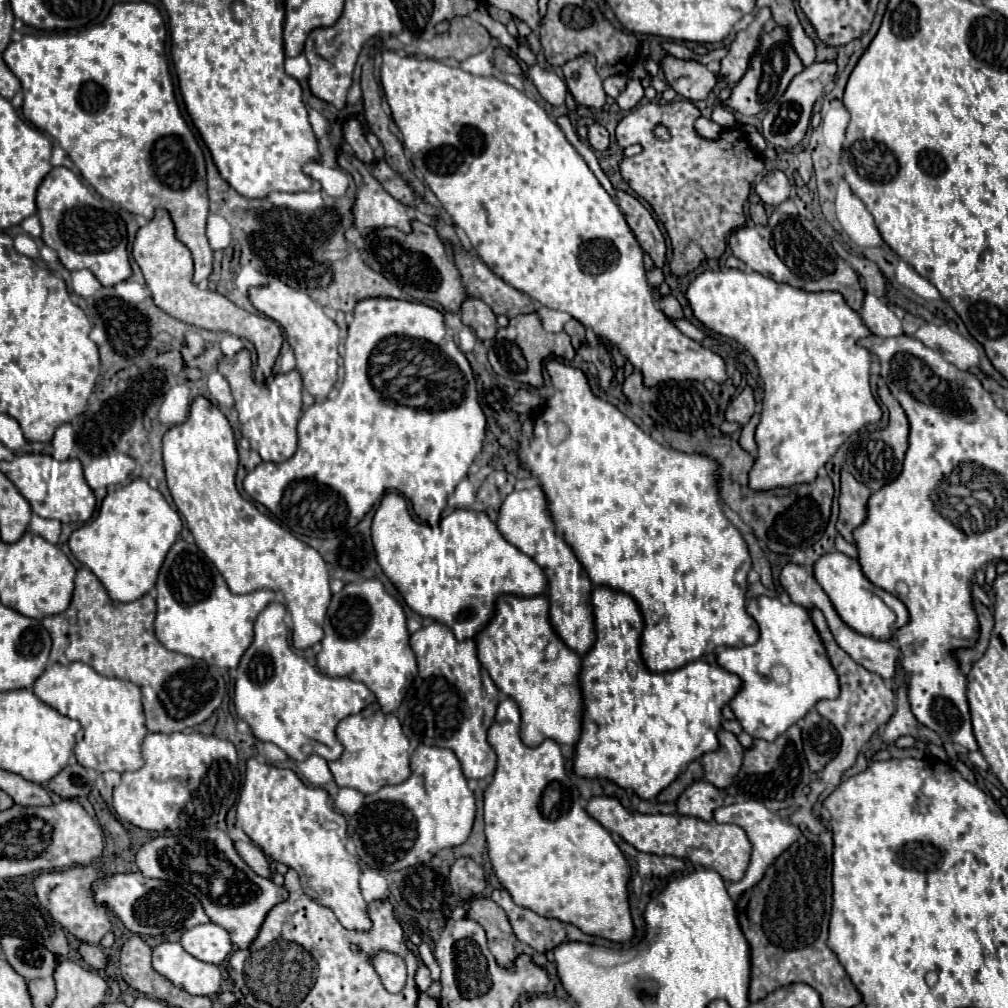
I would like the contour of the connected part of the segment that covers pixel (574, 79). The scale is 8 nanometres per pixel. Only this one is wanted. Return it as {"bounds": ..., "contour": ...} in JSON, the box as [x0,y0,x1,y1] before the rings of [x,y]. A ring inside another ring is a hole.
{"bounds":[562,54,606,110],"contour":[[[582,54],[562,66],[564,80],[568,86],[568,92],[574,96],[576,104],[584,108],[596,108],[600,110],[606,102],[606,92],[602,90],[602,80],[596,74],[594,68],[594,56]]]}

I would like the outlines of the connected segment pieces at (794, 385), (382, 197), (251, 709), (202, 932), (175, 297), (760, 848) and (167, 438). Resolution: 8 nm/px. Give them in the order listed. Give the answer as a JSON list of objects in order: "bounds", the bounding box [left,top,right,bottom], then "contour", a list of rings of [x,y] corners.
[{"bounds":[686,270,882,490],"contour":[[[722,270],[698,274],[688,290],[686,300],[694,318],[716,334],[736,340],[746,348],[758,366],[764,396],[760,422],[756,426],[756,462],[748,474],[752,490],[790,488],[814,482],[818,470],[834,456],[836,448],[868,422],[878,422],[882,410],[870,390],[870,352],[856,342],[870,336],[858,312],[854,312],[838,292],[804,292],[788,284],[778,284],[758,272]]]},{"bounds":[338,152,416,234],"contour":[[[338,152],[338,164],[342,170],[350,172],[352,178],[354,178],[354,184],[358,188],[358,194],[356,194],[356,202],[354,202],[354,208],[352,208],[352,214],[354,214],[354,222],[358,226],[358,230],[362,234],[368,234],[370,230],[374,228],[382,228],[382,226],[396,226],[400,228],[402,232],[410,232],[410,220],[416,218],[416,210],[412,206],[406,206],[402,202],[398,202],[396,198],[392,198],[384,186],[370,174],[370,170],[364,168],[364,164],[360,164],[354,156],[350,156],[348,152]]]},{"bounds":[234,604,376,762],"contour":[[[268,604],[254,622],[254,642],[240,658],[234,684],[234,706],[252,734],[260,742],[280,746],[292,760],[304,762],[316,753],[324,760],[338,760],[342,744],[334,730],[340,720],[358,714],[376,702],[366,684],[350,678],[330,678],[296,656],[288,643],[288,626],[284,624],[284,604]]]},{"bounds":[180,922,234,964],"contour":[[[214,922],[186,930],[180,938],[180,944],[194,958],[212,964],[222,964],[228,958],[228,954],[234,950],[228,932]]]},{"bounds":[132,208,282,383],"contour":[[[158,208],[154,218],[136,232],[136,240],[132,244],[132,256],[144,274],[144,280],[152,292],[154,304],[160,310],[164,310],[166,314],[170,314],[172,318],[176,318],[180,322],[186,322],[186,324],[192,324],[192,326],[198,326],[204,330],[230,332],[238,338],[250,340],[256,346],[258,356],[254,379],[261,383],[272,376],[272,366],[274,366],[274,360],[282,346],[280,326],[266,316],[250,314],[250,312],[234,306],[226,296],[222,296],[218,292],[200,290],[198,286],[192,284],[194,270],[192,270],[190,250],[180,240],[176,240],[174,224],[166,210]]]},{"bounds":[714,800,802,902],"contour":[[[746,800],[746,802],[738,802],[738,804],[732,804],[732,806],[722,806],[718,810],[714,810],[714,820],[720,822],[720,824],[736,824],[740,828],[746,830],[748,834],[748,840],[752,842],[752,848],[754,848],[754,856],[750,860],[750,866],[744,874],[742,880],[738,882],[728,882],[726,888],[728,888],[728,894],[730,898],[736,902],[746,890],[754,888],[754,884],[758,884],[758,880],[762,880],[762,876],[766,874],[766,868],[770,864],[774,864],[774,860],[790,846],[794,844],[794,840],[798,840],[802,836],[802,832],[798,830],[798,826],[792,826],[790,822],[782,820],[776,812],[770,812],[764,804],[758,804],[756,800]]]},{"bounds":[164,396,330,648],"contour":[[[204,396],[194,398],[190,406],[190,416],[186,422],[170,428],[164,434],[164,468],[170,494],[178,512],[186,518],[188,530],[192,532],[196,546],[214,562],[218,572],[224,576],[230,592],[234,594],[250,594],[254,590],[274,590],[282,592],[286,598],[286,608],[292,614],[292,644],[294,648],[310,648],[322,640],[322,622],[326,616],[326,608],[330,604],[330,576],[322,556],[300,542],[296,536],[282,530],[268,516],[260,514],[256,506],[240,496],[236,490],[236,468],[238,468],[238,452],[236,438],[226,420],[226,416],[212,406]]]}]

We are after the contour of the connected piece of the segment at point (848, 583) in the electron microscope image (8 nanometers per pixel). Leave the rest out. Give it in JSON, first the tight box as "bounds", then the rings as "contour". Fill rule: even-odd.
{"bounds":[814,552,908,640],"contour":[[[828,552],[826,556],[820,556],[818,562],[814,564],[814,578],[818,580],[822,590],[828,594],[828,598],[834,604],[840,618],[860,634],[874,636],[880,640],[890,640],[894,636],[894,632],[908,622],[906,606],[892,594],[874,586],[862,574],[856,558],[850,558],[842,552]],[[894,624],[896,624],[896,628],[894,628]]]}

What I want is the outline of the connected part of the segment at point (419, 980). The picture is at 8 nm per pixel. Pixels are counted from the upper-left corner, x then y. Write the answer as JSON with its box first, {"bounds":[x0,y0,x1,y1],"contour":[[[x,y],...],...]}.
{"bounds":[416,964,432,992],"contour":[[[422,964],[420,968],[418,968],[418,972],[416,972],[416,986],[424,992],[424,990],[428,990],[430,988],[430,984],[432,984],[432,978],[430,978],[430,970]]]}

